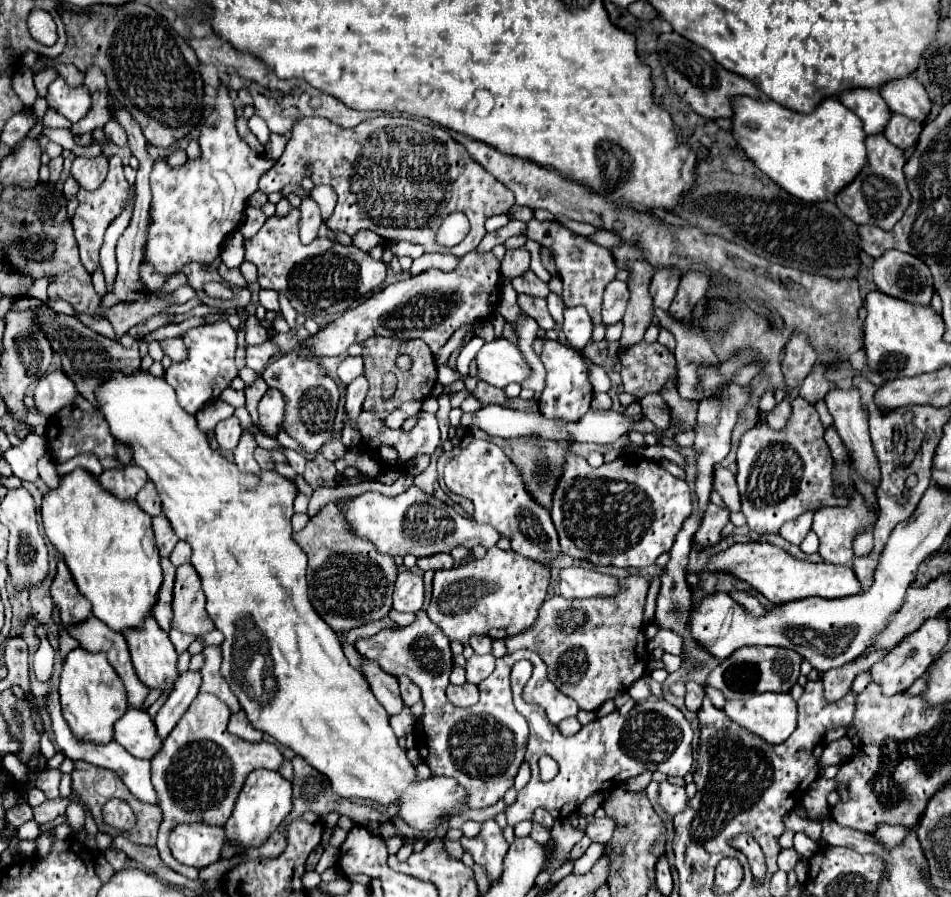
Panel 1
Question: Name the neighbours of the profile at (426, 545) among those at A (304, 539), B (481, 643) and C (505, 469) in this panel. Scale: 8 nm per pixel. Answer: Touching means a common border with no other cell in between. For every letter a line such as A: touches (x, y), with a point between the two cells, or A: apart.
A: touches (358, 536)
B: apart
C: touches (485, 524)

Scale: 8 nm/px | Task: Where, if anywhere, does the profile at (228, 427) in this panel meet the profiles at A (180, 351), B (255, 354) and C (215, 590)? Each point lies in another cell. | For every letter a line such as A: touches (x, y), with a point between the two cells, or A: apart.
A: apart
B: apart
C: touches (223, 453)

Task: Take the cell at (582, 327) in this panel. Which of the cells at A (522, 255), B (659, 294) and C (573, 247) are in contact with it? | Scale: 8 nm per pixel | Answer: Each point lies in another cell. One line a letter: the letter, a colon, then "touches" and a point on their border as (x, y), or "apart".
A: apart
B: apart
C: touches (586, 309)

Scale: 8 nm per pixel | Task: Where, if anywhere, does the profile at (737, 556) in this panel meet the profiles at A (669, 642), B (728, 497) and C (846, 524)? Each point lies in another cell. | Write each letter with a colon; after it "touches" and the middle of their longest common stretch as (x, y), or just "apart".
A: apart
B: apart
C: touches (836, 564)

